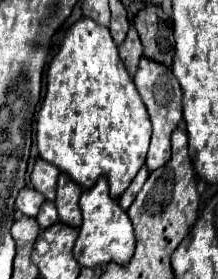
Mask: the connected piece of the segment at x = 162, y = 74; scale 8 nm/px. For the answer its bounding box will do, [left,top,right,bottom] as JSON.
[133,58,183,172]

